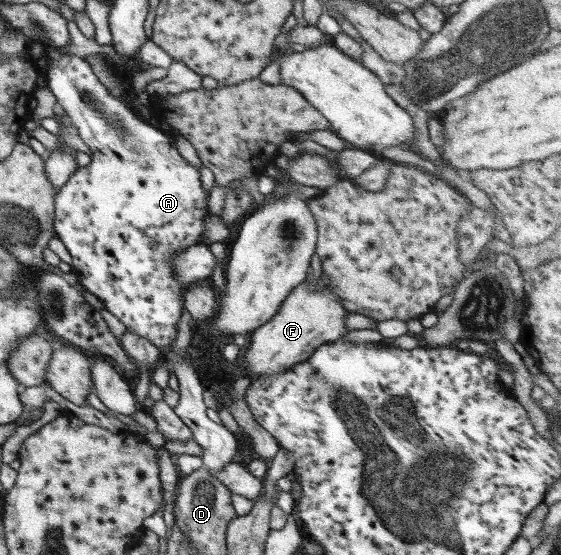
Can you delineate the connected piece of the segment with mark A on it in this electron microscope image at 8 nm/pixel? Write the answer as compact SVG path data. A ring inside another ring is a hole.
M42 42L35 43L34 47L58 108L78 130L91 155L90 163L78 167L55 194L55 234L71 254L70 266L84 289L93 293L127 330L144 336L163 354L176 340L185 309L184 295L201 282L181 285L172 276L171 261L177 257L175 254L202 242L204 218L210 212L209 196L202 189L200 171L178 152L173 134L155 127L120 97L112 96L110 89L92 73L86 59Z

